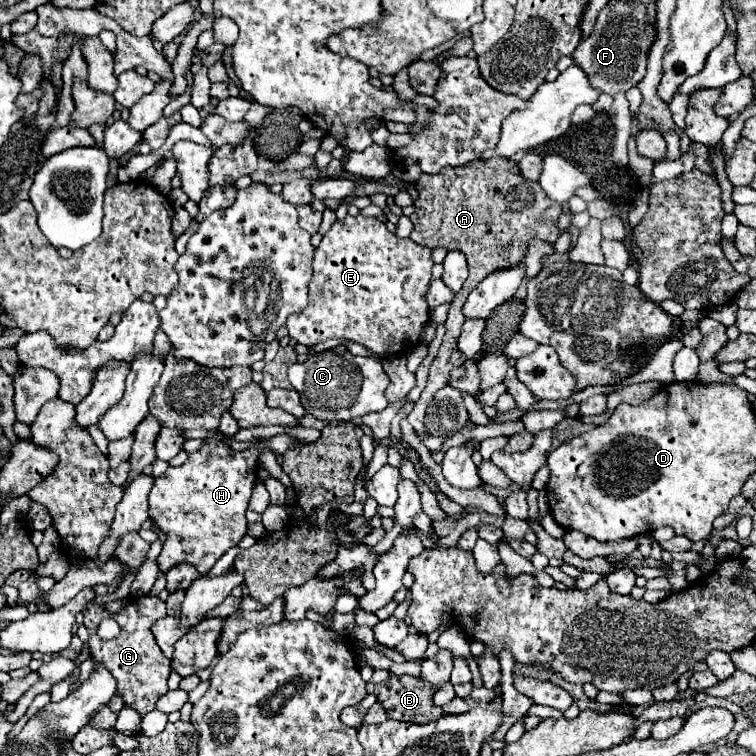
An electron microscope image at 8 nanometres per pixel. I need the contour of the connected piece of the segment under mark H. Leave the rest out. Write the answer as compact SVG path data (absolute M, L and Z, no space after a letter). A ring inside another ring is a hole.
M279 434L237 452L219 438L209 436L201 450L193 452L183 466L159 476L149 492L149 516L167 534L167 542L157 558L161 572L179 564L191 564L199 574L205 574L231 546L235 546L247 532L245 510L256 483L260 448L268 448L279 455L297 444L301 444L297 438Z

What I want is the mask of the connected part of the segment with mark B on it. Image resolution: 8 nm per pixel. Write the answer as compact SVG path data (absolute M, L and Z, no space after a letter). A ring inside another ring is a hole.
M395 676L381 686L377 694L379 704L385 708L391 720L427 724L443 716L441 708L433 704L433 692L423 684L421 678L413 676Z

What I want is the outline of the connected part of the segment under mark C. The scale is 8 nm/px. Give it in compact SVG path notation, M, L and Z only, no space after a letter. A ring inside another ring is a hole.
M325 350L317 356L309 356L305 362L291 364L289 382L299 392L303 408L325 422L349 422L369 412L381 412L387 406L385 388L389 378L377 356L353 356L349 352L335 354Z

